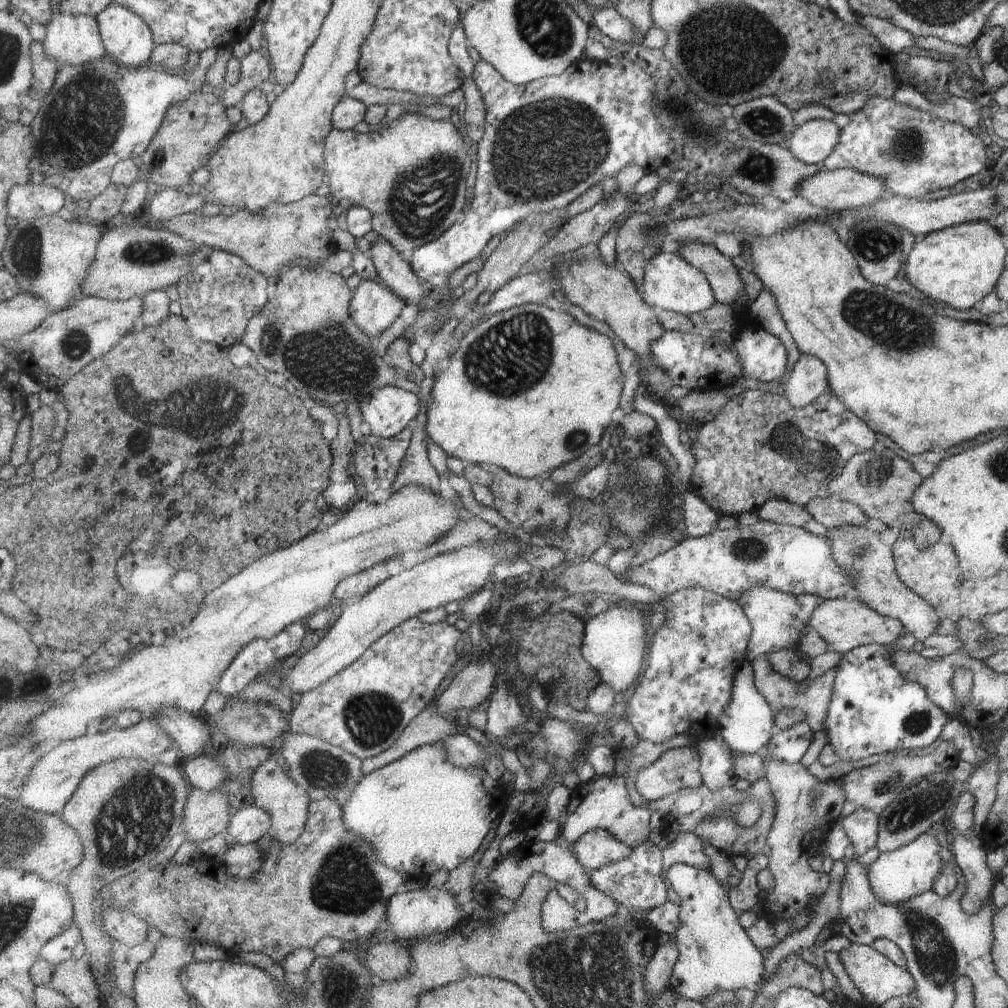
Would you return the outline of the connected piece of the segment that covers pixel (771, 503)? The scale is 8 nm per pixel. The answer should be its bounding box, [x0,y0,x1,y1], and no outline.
[756,499,813,527]

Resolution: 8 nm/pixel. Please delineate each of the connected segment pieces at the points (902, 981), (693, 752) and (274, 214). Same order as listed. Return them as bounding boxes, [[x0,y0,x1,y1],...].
[[838,943,916,1006],[637,746,704,801],[163,194,339,280]]

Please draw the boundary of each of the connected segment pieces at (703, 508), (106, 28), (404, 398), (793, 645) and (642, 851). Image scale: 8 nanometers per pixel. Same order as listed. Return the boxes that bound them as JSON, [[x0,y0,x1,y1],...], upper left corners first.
[[682,490,720,537],[100,1,157,67],[362,386,424,438],[737,583,823,661],[588,841,670,910]]

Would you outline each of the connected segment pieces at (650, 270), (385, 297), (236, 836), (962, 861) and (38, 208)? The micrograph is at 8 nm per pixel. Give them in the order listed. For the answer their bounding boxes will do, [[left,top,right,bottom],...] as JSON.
[[643,250,717,315],[353,279,409,340],[228,805,273,844],[950,835,995,916],[10,182,66,221]]

